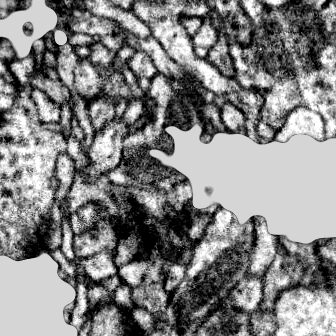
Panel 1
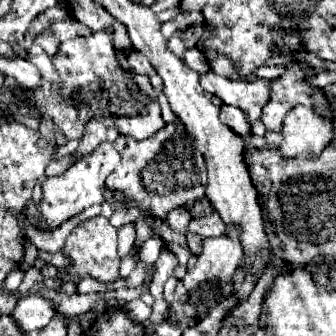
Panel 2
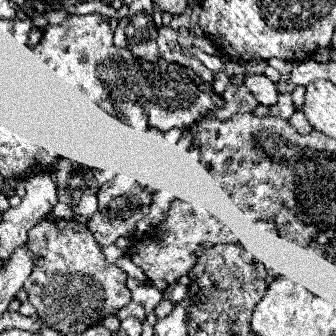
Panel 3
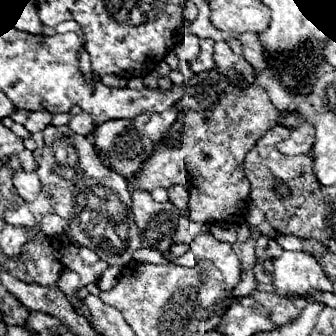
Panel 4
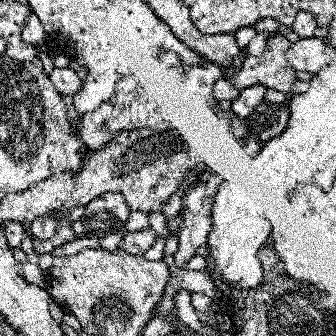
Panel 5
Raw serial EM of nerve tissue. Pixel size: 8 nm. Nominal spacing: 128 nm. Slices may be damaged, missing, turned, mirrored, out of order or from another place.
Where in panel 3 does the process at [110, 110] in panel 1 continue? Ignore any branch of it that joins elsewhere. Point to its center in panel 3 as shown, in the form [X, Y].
[43, 195]

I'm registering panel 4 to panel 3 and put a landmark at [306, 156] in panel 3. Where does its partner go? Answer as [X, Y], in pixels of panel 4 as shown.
[257, 67]

